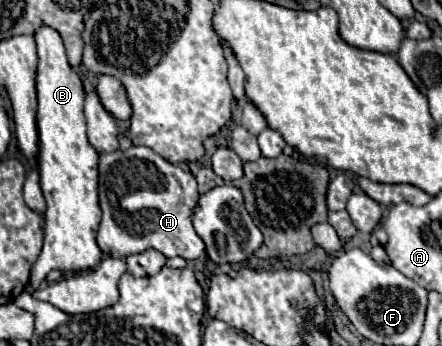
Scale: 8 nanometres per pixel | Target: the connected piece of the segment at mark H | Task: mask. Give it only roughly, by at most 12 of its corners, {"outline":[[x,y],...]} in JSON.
{"outline":[[147,146],[99,156],[97,244],[205,252],[197,182]]}

